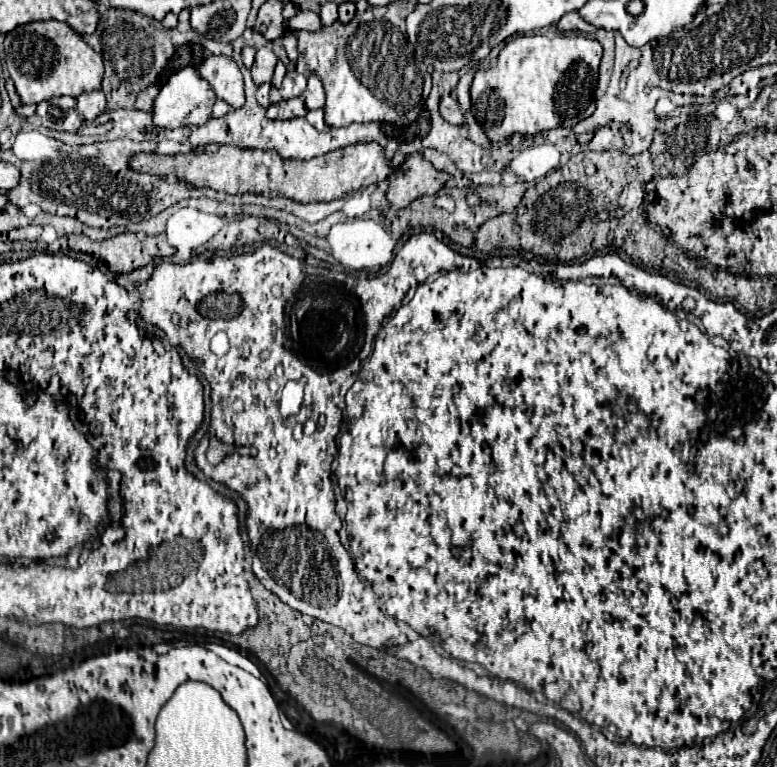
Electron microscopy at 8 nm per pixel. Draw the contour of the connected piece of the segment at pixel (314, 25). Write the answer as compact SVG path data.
M300 11L296 17L286 21L286 27L288 29L308 29L308 31L314 31L314 29L320 29L322 23L320 23L318 13L314 13L314 11Z

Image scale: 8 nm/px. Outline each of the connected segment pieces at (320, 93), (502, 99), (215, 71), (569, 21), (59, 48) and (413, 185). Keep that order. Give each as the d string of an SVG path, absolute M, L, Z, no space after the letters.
M310 75L308 77L308 87L304 91L304 105L308 111L312 109L322 109L324 107L324 87L322 87L322 81L318 81L318 77Z
M520 35L512 41L508 41L504 45L504 49L500 51L498 55L498 61L496 65L488 67L486 71L484 69L478 69L476 75L474 75L474 81L472 81L472 87L470 87L470 99L472 99L472 113L476 117L476 121L482 125L486 137L492 141L492 143L498 143L498 141L504 141L508 137L512 137L514 133L520 133L520 135L536 135L540 131L546 131L546 129L556 129L556 127L574 127L576 123L584 121L586 117L590 117L596 109L596 97L594 97L594 91L596 91L596 85L598 85L598 67L600 67L600 59L602 59L602 45L592 39L592 37L582 37L582 35L572 35L572 37L566 37L566 35Z
M206 57L198 67L198 75L208 81L218 99L230 107L240 109L244 105L244 81L238 65L228 57Z
M576 11L566 13L566 15L556 23L556 29L560 29L560 31L578 31L578 33L588 33L588 35L592 35L592 33L596 31L594 25L582 21L582 17L578 17Z
M34 21L6 33L4 65L16 85L16 93L24 105L48 101L52 97L80 97L86 91L100 89L102 57L82 41L82 37L60 21Z
M412 153L402 161L400 169L396 169L388 177L390 185L386 191L386 199L392 207L402 209L422 195L436 195L448 179L448 173L436 171L420 153Z

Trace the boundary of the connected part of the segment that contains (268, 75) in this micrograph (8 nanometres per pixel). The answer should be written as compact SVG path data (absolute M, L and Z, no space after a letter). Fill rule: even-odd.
M262 47L262 49L256 51L256 59L254 59L254 65L252 65L252 69L250 69L252 81L254 81L256 87L260 87L262 83L270 83L270 81L272 81L276 63L278 63L278 59L276 59L276 55L272 53L272 49Z

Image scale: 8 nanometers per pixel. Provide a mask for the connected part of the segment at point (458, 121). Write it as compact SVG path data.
M444 95L440 99L440 115L452 125L462 125L464 123L464 115L460 113L460 107L458 107L458 101L456 101L454 95Z

